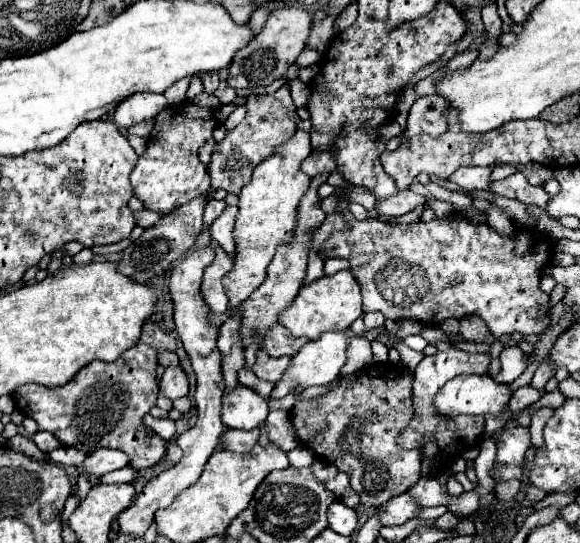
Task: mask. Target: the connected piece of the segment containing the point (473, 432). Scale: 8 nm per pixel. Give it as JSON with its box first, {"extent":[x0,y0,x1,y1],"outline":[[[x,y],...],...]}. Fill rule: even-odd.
{"extent":[398,349,490,473],"outline":[[[446,349],[442,353],[436,353],[432,357],[424,357],[414,373],[414,387],[412,387],[412,399],[414,399],[414,415],[410,419],[410,423],[400,431],[398,435],[398,445],[406,451],[410,449],[418,449],[422,451],[424,441],[426,439],[434,439],[434,443],[438,445],[438,453],[430,457],[430,465],[432,471],[440,473],[446,471],[452,465],[452,459],[458,453],[464,453],[470,447],[476,447],[482,441],[482,433],[484,433],[484,417],[480,415],[460,415],[460,417],[440,417],[434,411],[434,397],[436,393],[444,387],[446,381],[450,381],[452,377],[464,375],[464,373],[476,373],[476,375],[484,375],[488,373],[490,367],[490,353],[466,353],[460,349]]]}

